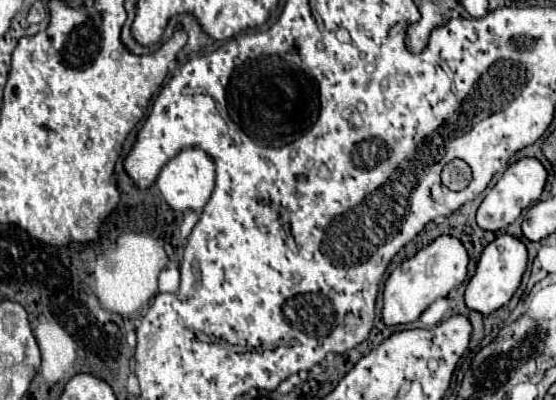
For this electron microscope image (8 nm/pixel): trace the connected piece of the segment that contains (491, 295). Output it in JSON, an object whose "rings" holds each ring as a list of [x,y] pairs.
{"rings":[[[499,234],[491,244],[485,246],[479,262],[475,276],[469,280],[467,290],[465,290],[465,304],[481,314],[491,314],[503,304],[511,300],[515,290],[519,288],[521,276],[527,266],[527,248],[525,244],[515,238],[513,234]]]}

